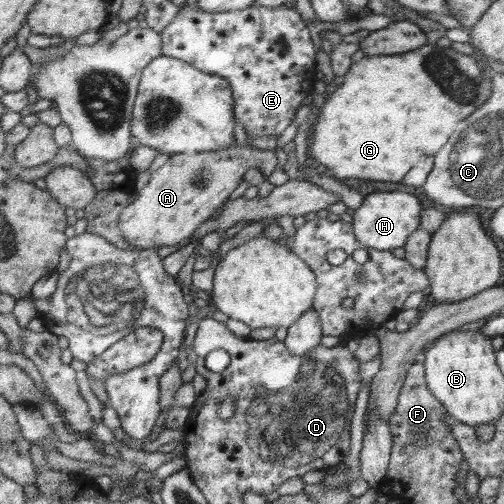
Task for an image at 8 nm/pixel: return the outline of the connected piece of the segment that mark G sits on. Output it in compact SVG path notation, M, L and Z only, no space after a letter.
M434 44L401 54L364 56L349 65L341 84L321 106L317 122L311 128L308 156L327 169L325 175L337 180L352 178L399 183L421 157L433 156L445 146L455 122L465 120L485 102L490 93L492 74L490 70L481 76L473 57Z

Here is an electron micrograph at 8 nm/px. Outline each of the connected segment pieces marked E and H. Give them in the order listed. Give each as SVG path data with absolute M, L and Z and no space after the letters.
M185 2L180 8L179 14L162 32L162 50L165 56L188 62L191 66L196 67L197 70L204 71L205 74L215 74L229 82L229 86L232 86L233 89L233 111L236 114L237 122L241 124L249 139L261 136L273 136L277 140L288 124L294 120L297 107L308 101L309 96L319 89L320 85L319 75L315 69L315 48L313 47L313 43L311 43L311 39L309 39L309 31L307 31L304 20L299 17L299 14L293 8L287 8L285 6L267 8L261 5L251 5L241 10L217 12L202 11L198 9L195 3L188 4Z
M377 191L363 193L363 200L353 210L350 225L353 237L365 248L374 250L387 250L403 248L407 236L419 227L420 210L423 208L420 200L413 194L401 191Z

